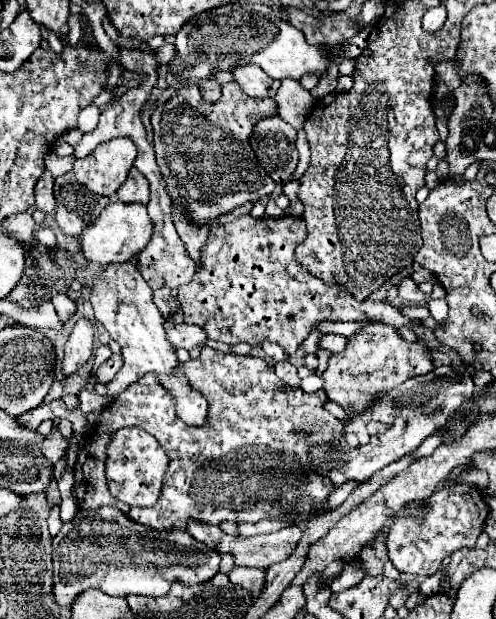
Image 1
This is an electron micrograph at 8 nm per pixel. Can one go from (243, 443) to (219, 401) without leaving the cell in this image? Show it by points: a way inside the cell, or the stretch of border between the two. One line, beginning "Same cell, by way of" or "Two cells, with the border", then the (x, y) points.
Same cell, by way of (222, 426)

